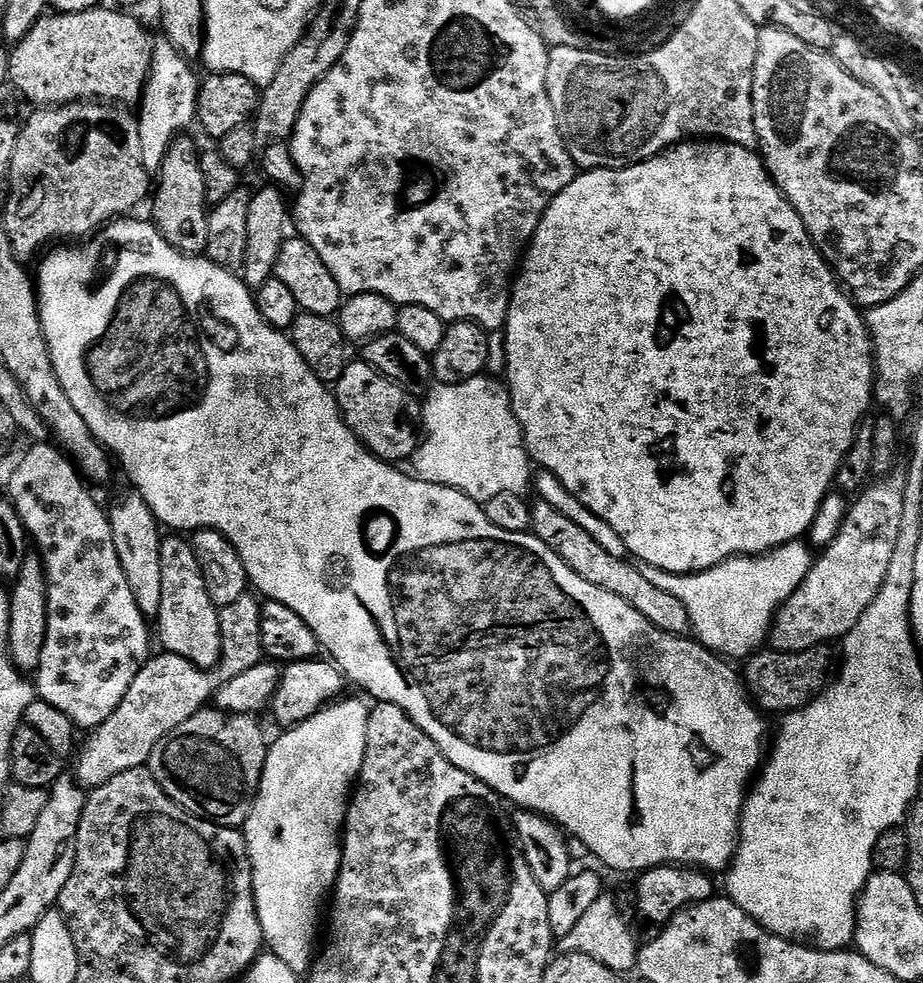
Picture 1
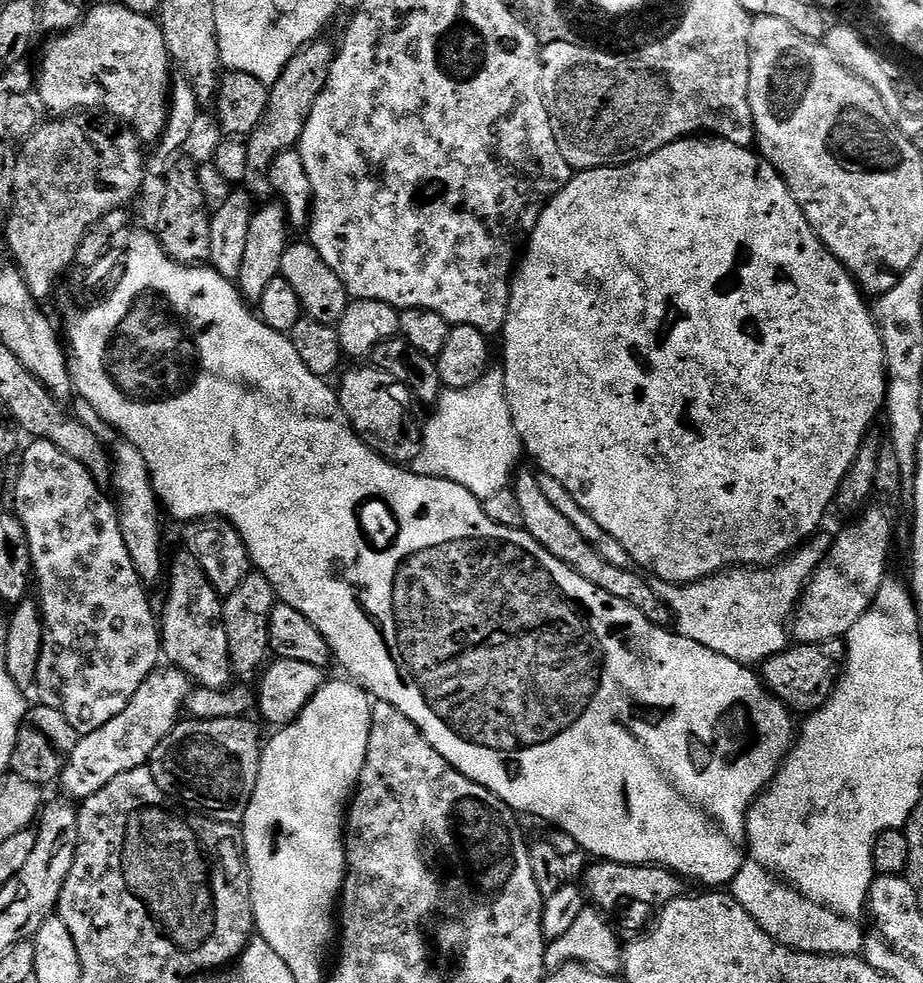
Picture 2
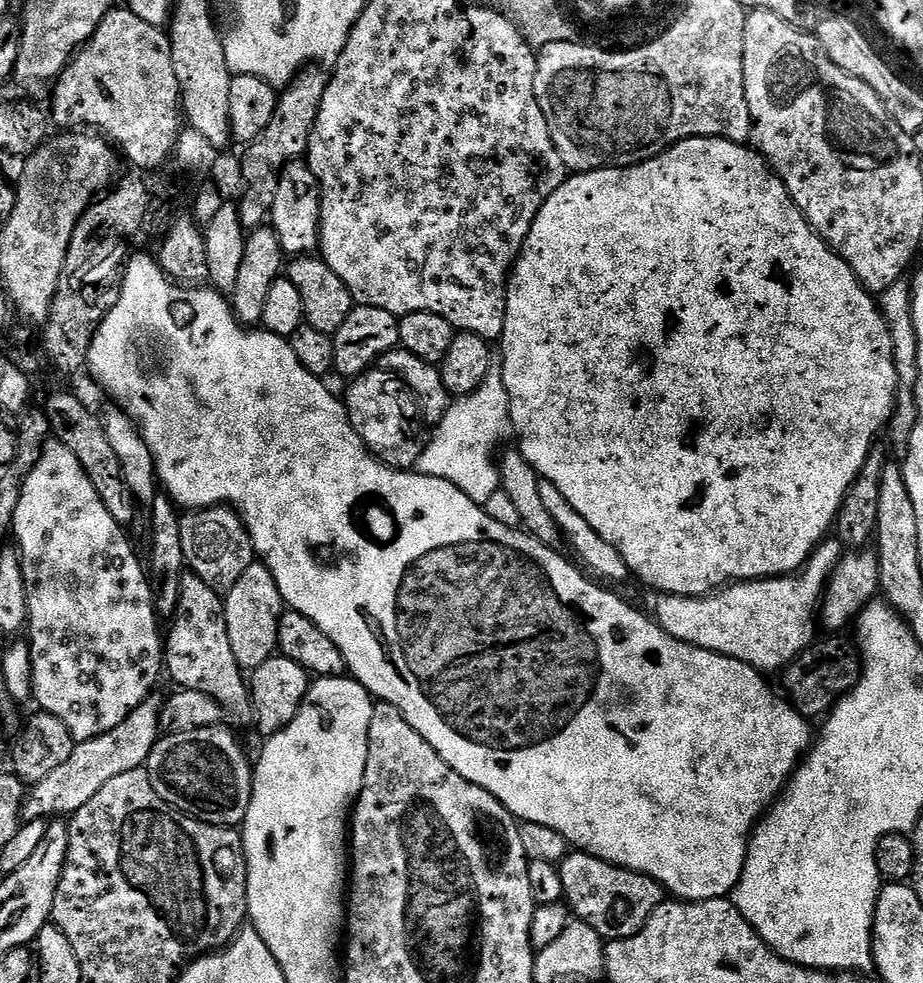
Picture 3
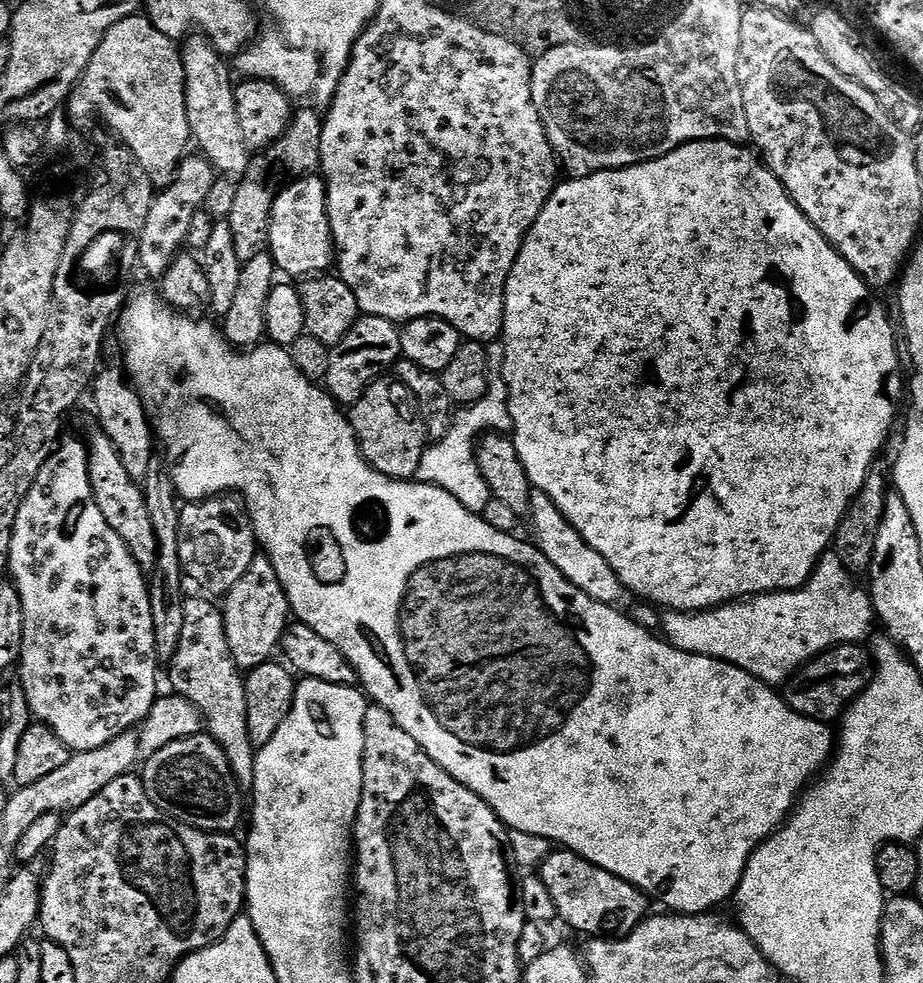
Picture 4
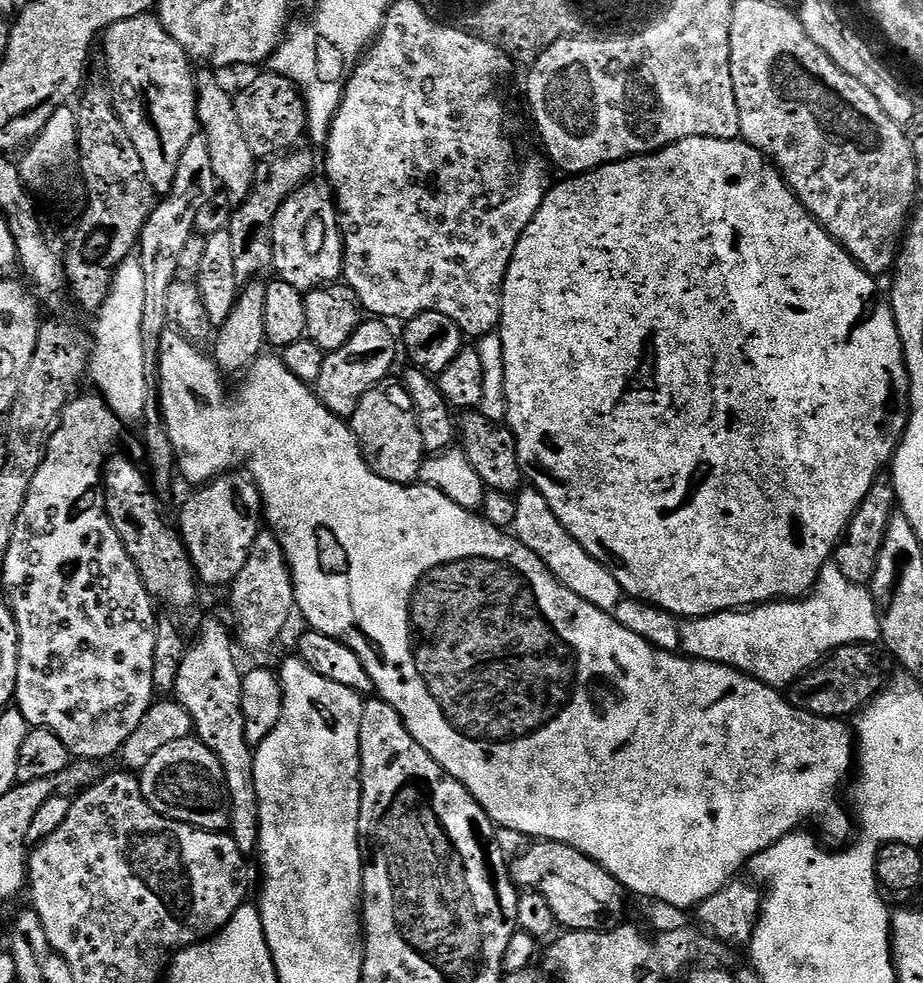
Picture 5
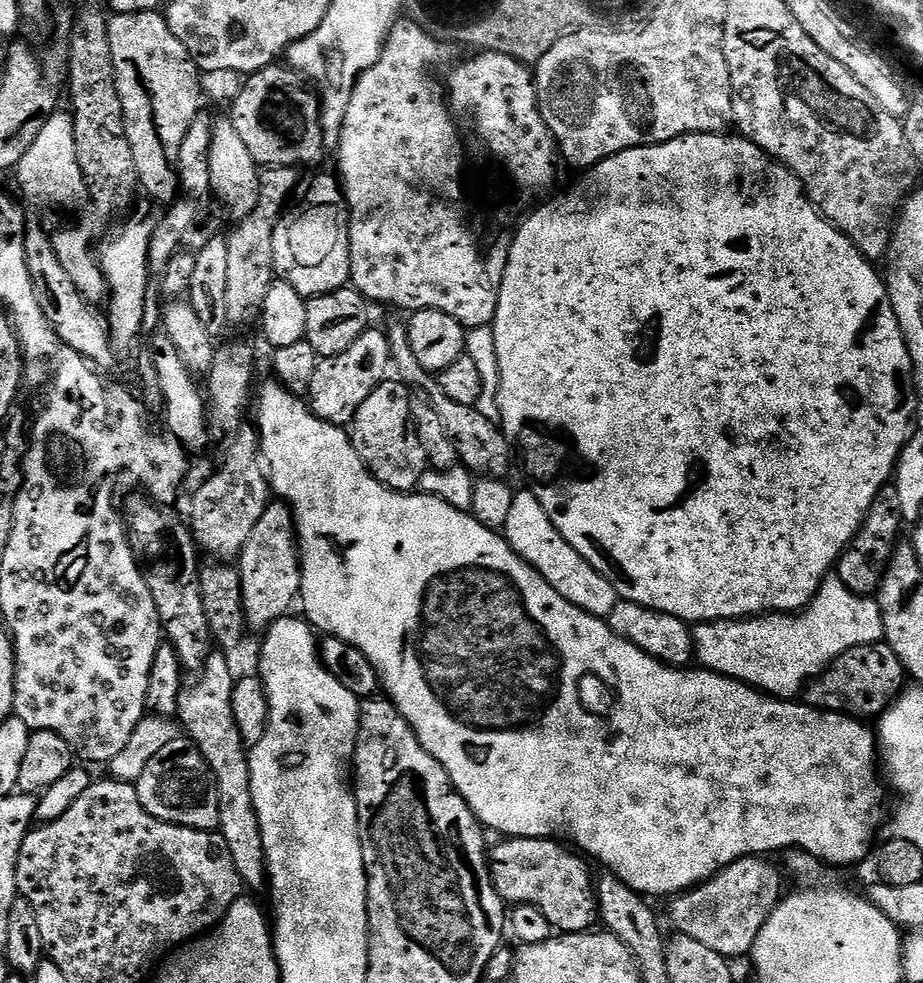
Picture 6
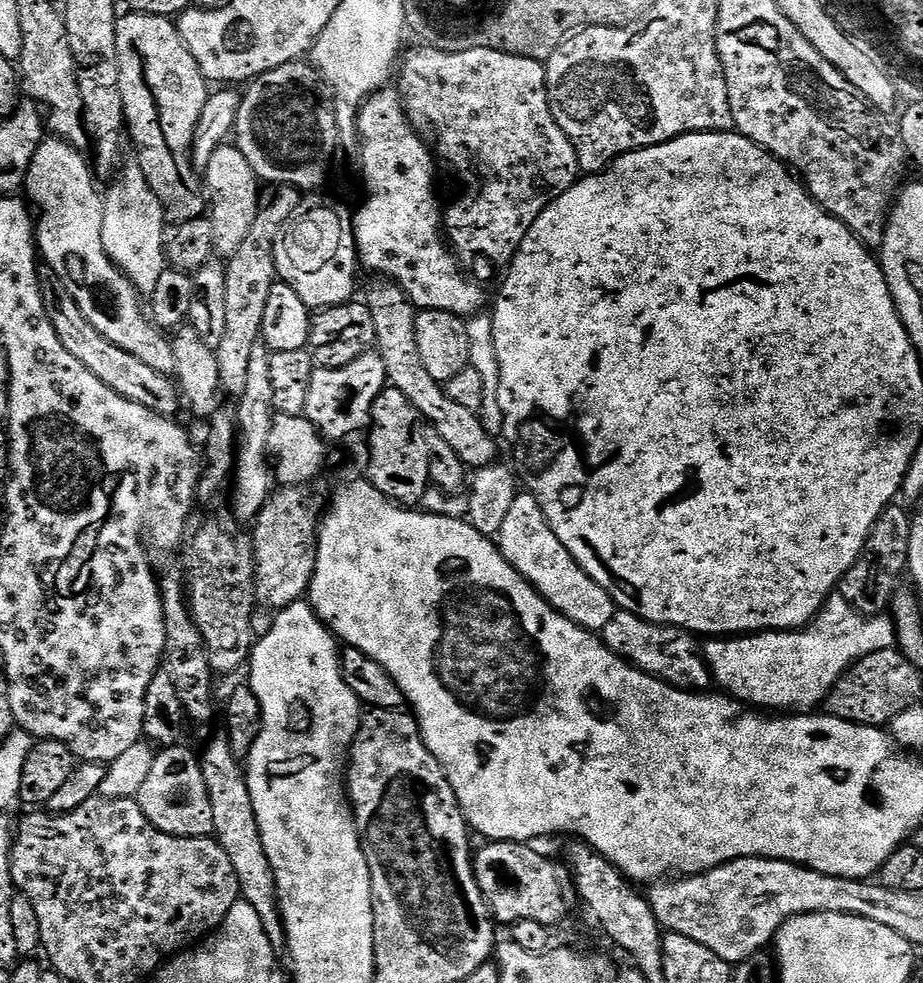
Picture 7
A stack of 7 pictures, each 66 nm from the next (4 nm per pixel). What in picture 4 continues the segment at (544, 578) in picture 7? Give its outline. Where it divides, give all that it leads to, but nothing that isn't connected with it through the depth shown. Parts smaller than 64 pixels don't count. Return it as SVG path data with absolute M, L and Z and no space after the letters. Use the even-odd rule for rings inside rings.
M536 490L531 493L531 520L536 527L535 539L539 541L540 552L546 554L546 558L550 558L550 562L554 562L558 570L562 570L562 574L571 584L603 604L615 605L616 599L622 594L625 595L626 589L620 583L618 574L610 566L610 562L606 562L606 558L598 550L585 543L580 533L558 510L558 506L554 506L554 502L545 492Z

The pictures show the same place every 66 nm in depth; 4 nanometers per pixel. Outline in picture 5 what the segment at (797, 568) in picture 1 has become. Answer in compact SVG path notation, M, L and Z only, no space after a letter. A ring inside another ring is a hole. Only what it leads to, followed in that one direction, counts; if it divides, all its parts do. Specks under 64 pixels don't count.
M835 562L822 566L816 584L807 596L795 600L773 600L757 604L747 610L719 612L709 616L694 616L680 624L680 648L691 659L709 660L737 668L755 680L777 690L791 689L800 677L811 672L817 664L842 646L867 644L880 640L880 615L876 599L865 585L850 582Z

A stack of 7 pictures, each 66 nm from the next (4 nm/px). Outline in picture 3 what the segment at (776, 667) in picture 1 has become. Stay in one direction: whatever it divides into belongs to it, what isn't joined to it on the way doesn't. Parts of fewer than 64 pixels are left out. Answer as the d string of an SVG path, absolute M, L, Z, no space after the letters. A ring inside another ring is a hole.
M833 635L825 644L817 643L801 652L787 668L783 669L783 695L789 704L805 718L823 717L832 711L840 700L860 680L860 649L851 639L843 640L843 635Z

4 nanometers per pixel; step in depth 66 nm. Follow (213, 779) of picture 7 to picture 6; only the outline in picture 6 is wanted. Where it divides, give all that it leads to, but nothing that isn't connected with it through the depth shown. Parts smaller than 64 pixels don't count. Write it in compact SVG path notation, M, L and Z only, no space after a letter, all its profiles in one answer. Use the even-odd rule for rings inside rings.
M213 651L206 666L180 691L176 716L186 731L187 739L198 746L202 758L210 766L216 778L218 796L220 798L219 834L226 838L226 846L230 846L230 856L238 866L240 877L249 889L265 887L268 880L268 859L264 853L262 842L262 826L258 822L258 810L254 806L254 794L250 786L249 749L240 737L238 722L234 718L234 686L237 677L232 676L232 668L228 665L225 653Z

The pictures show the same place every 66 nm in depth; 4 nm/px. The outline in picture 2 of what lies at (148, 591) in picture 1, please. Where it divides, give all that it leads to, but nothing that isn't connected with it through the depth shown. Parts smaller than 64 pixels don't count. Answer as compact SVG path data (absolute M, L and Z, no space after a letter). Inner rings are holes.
M127 438L117 439L116 445L111 445L112 483L116 488L114 503L116 517L122 530L122 542L126 542L126 550L130 554L130 562L134 562L134 570L145 586L161 583L166 572L166 556L164 560L164 536L160 533L160 516L162 505L156 498L152 486L152 473L146 466L144 454Z

